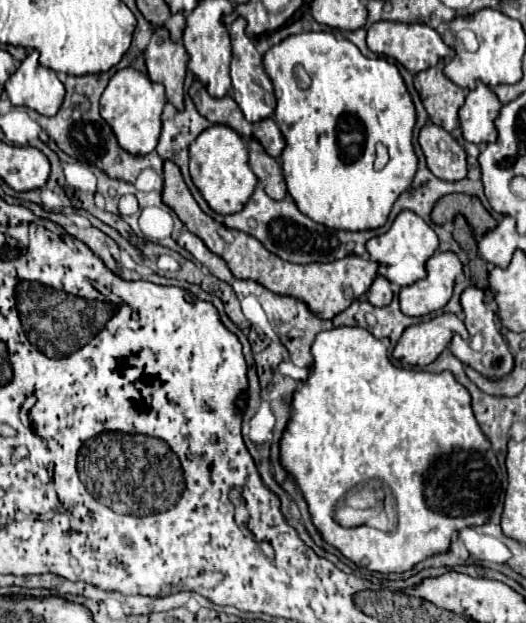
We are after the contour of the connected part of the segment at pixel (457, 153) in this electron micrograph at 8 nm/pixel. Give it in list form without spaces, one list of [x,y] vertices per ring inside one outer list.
[[[425,125],[419,133],[419,145],[425,153],[427,167],[437,179],[459,181],[467,175],[463,147],[439,125]]]

